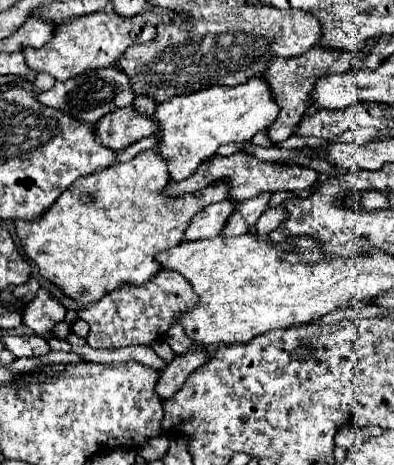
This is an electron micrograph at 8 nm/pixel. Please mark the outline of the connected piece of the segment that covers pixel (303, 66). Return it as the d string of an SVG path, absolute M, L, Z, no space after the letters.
M313 46L309 52L295 56L295 58L273 58L267 68L267 80L271 84L271 92L275 96L275 102L279 104L281 112L277 116L277 122L273 122L273 128L269 128L269 138L271 142L279 144L287 138L291 138L303 120L305 112L311 108L311 94L315 82L325 76L325 74L341 74L357 66L357 54L349 50L329 50L325 46Z

